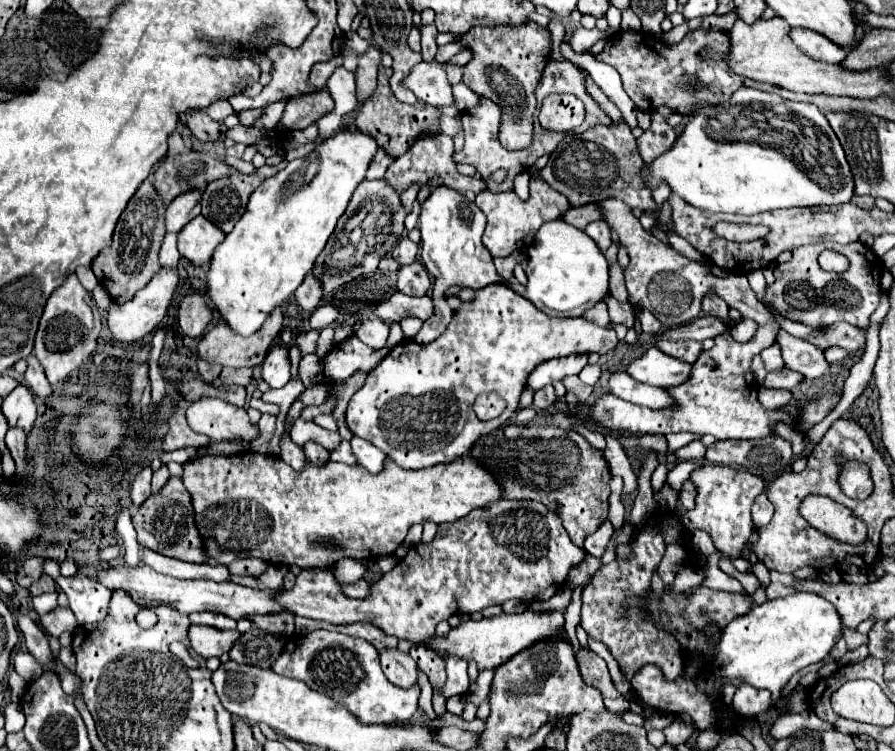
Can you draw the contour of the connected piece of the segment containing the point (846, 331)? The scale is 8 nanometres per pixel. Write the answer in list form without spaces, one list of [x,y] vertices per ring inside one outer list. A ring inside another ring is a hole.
[[[834,323],[826,335],[818,337],[806,337],[808,341],[816,343],[820,349],[828,349],[832,345],[840,345],[846,351],[858,351],[866,345],[866,331],[868,329],[858,329],[850,323]]]

